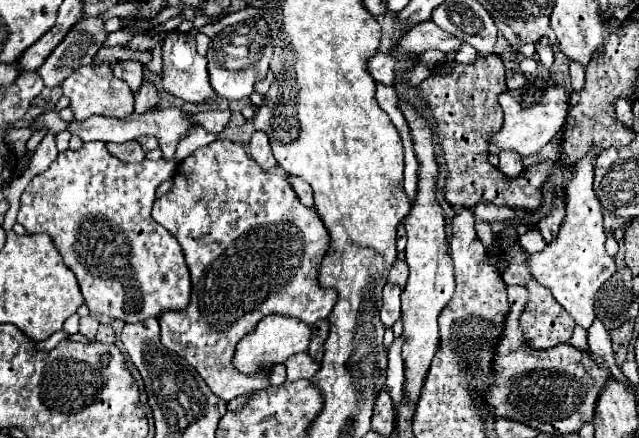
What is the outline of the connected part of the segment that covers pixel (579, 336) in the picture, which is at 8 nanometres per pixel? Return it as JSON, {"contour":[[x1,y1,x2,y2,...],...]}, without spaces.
{"contour":[[576,326,576,328,574,328,574,334,572,334,572,338,570,338,570,344,576,346,576,348,580,348,580,350,588,350,588,344,586,344,586,330,580,328,580,326]]}

